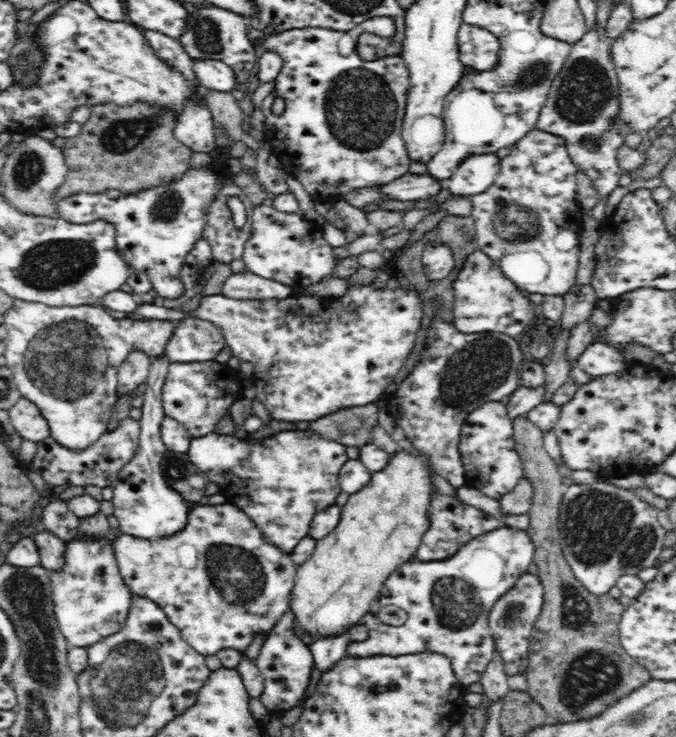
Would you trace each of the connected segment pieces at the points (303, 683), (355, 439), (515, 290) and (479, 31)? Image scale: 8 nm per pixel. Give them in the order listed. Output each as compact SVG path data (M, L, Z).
M288 610L280 622L266 634L266 639L259 650L256 665L264 680L264 690L259 700L270 710L271 714L281 714L296 706L306 692L312 669L315 662L309 649L309 645L304 643L294 631L295 618L292 611Z
M381 403L337 410L309 424L322 437L342 445L357 446L371 442L371 430L377 424L377 409Z
M480 250L467 256L458 278L452 284L454 289L454 320L452 323L463 334L501 333L510 337L520 335L534 318L536 304L530 300L530 293L518 288L502 271L497 263Z
M463 22L457 34L460 61L475 71L493 70L499 62L498 40L489 30Z

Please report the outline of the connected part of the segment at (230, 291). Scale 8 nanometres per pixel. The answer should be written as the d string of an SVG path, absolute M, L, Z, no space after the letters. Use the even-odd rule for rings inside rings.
M248 270L232 273L222 288L222 294L236 299L284 299L297 294L295 287L262 278Z

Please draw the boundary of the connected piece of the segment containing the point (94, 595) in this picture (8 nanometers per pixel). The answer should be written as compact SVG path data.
M103 537L85 538L84 540L66 542L65 566L58 573L49 572L52 583L54 615L58 628L62 631L68 644L74 647L87 647L103 638L122 630L132 604L132 593L124 583L114 554L114 542L106 541Z

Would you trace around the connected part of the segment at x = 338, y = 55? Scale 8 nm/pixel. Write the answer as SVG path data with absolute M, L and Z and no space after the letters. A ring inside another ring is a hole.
M376 16L345 34L330 28L310 27L285 30L253 42L259 53L278 53L284 61L273 81L276 83L274 94L268 94L260 106L265 117L266 142L272 153L279 157L283 168L302 183L314 202L332 205L344 201L350 190L386 186L409 172L411 160L402 139L405 106L411 87L405 61L400 55L392 55L367 62L358 55L356 41L365 32L391 37L394 31L392 18ZM276 98L284 99L285 108L280 116L275 116L271 109Z

